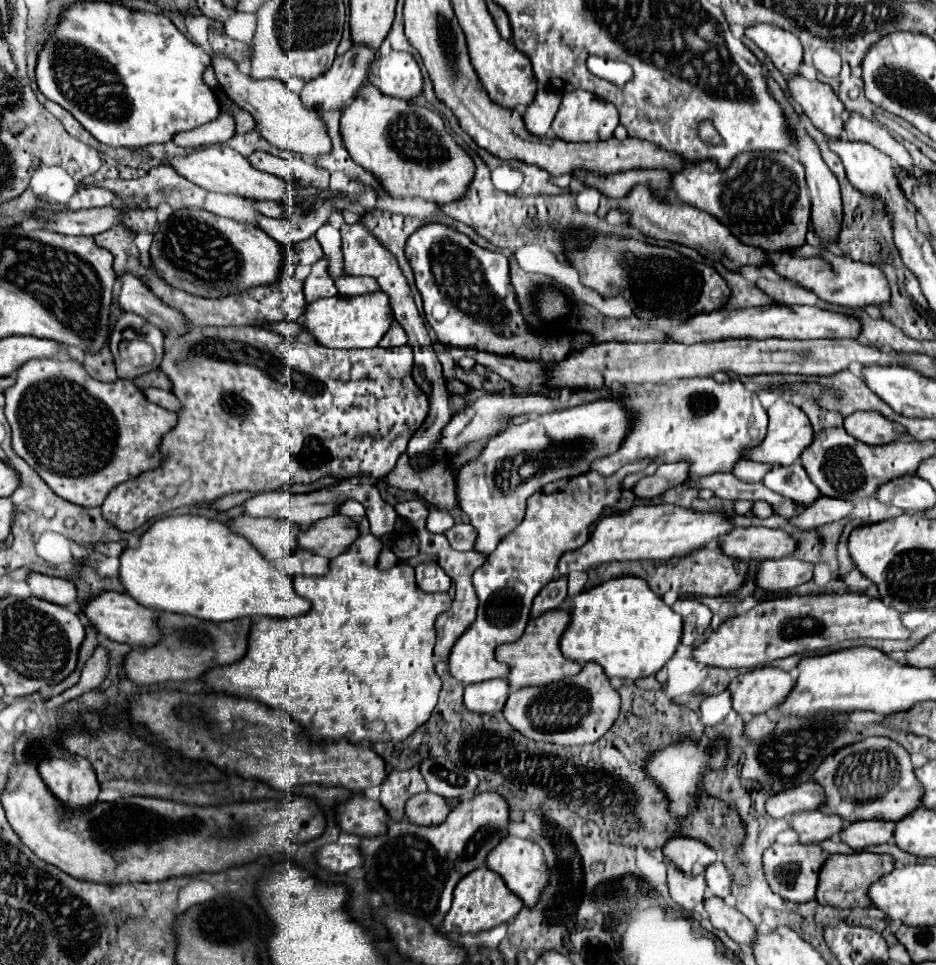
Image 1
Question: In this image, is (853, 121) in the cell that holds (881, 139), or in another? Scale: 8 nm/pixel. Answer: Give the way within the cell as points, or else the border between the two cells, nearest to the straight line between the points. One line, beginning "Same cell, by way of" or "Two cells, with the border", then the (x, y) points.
Same cell, by way of (863, 132)

